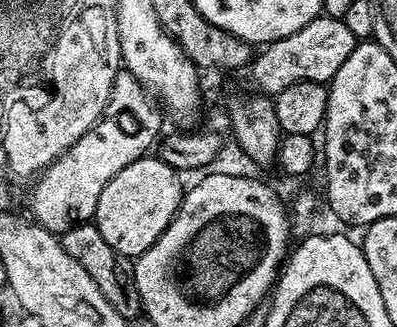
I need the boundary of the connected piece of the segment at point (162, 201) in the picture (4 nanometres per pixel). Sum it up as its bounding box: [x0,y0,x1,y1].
[94,155,185,259]

